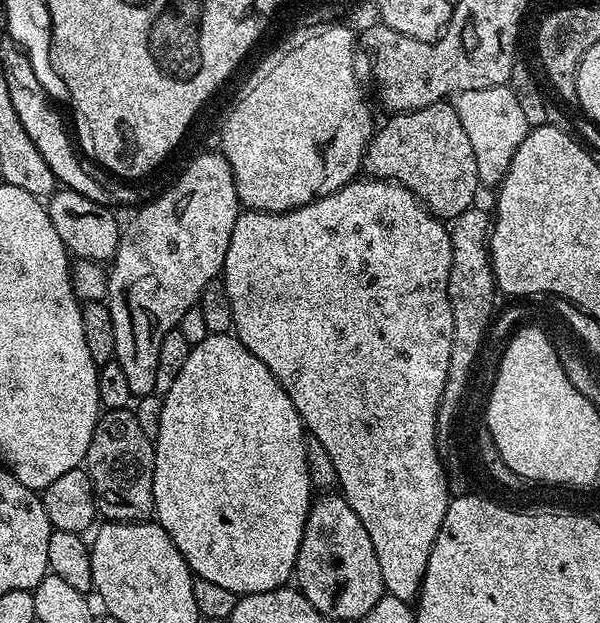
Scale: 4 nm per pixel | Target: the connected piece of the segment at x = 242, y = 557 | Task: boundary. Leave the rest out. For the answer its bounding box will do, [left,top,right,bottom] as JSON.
[154,333,314,597]

